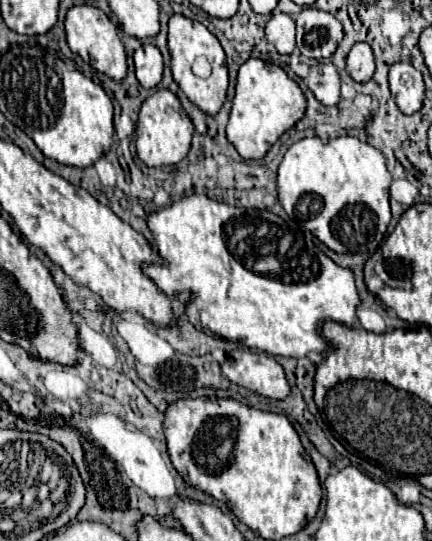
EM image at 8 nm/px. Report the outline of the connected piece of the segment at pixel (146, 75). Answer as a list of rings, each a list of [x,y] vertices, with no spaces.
[[[144,43],[140,51],[134,53],[134,63],[136,63],[136,77],[144,89],[154,89],[164,71],[164,61],[162,53],[158,51],[156,45]]]

